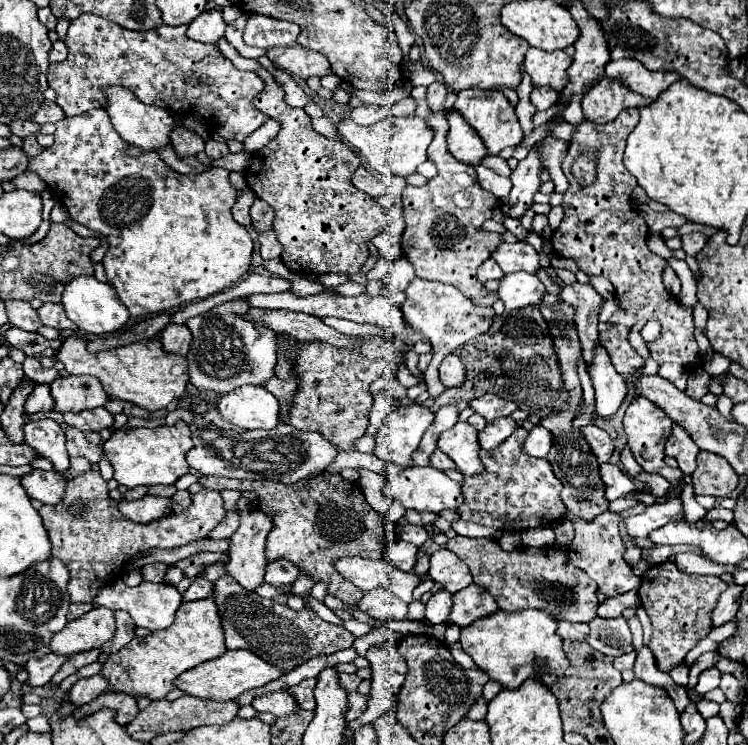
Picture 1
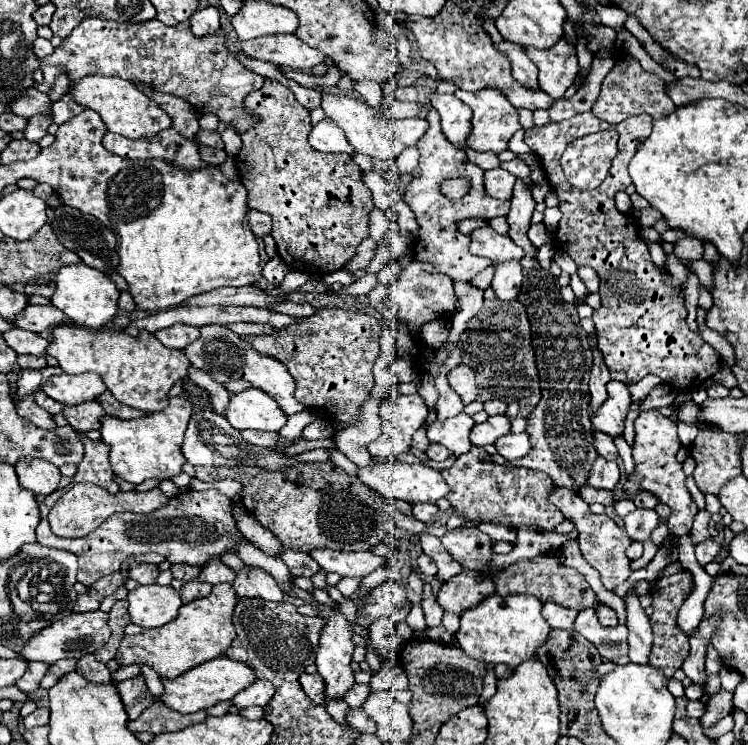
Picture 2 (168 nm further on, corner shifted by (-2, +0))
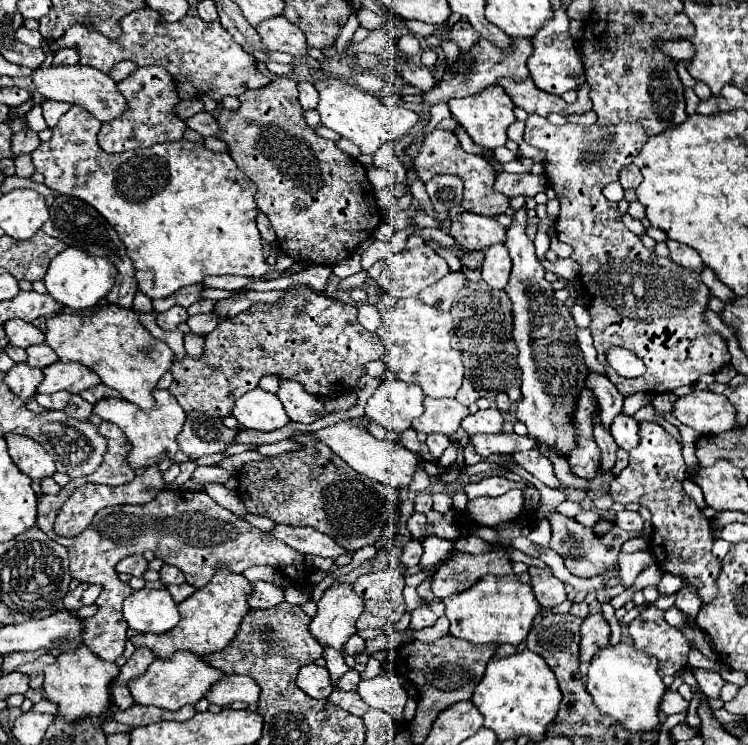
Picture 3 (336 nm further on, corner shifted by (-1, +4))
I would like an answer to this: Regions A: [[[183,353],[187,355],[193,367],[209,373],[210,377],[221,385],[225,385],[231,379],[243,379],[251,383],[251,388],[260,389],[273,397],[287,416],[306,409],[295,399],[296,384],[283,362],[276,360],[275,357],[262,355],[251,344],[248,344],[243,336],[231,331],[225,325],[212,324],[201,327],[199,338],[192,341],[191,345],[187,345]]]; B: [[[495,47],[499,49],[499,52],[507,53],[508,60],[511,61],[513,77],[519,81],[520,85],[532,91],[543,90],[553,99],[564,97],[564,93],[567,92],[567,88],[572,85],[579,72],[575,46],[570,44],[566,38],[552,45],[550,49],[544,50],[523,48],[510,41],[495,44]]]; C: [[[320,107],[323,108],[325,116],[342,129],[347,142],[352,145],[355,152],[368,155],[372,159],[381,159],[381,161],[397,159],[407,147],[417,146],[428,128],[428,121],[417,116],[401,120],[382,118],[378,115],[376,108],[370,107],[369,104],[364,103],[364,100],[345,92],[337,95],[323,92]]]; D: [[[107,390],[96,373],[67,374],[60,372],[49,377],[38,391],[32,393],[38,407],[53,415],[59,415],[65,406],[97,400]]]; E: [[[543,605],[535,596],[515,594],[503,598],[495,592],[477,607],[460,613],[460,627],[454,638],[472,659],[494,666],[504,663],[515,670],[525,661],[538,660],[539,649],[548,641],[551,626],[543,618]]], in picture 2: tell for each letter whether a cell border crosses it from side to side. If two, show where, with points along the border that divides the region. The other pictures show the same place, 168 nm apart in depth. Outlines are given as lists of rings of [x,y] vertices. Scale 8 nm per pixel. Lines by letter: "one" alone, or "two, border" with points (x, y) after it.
A: one
B: two, border (525, 48), (525, 54), (537, 70), (537, 81), (540, 89)
C: one
D: two, border (40, 387), (48, 396), (65, 405)
E: one

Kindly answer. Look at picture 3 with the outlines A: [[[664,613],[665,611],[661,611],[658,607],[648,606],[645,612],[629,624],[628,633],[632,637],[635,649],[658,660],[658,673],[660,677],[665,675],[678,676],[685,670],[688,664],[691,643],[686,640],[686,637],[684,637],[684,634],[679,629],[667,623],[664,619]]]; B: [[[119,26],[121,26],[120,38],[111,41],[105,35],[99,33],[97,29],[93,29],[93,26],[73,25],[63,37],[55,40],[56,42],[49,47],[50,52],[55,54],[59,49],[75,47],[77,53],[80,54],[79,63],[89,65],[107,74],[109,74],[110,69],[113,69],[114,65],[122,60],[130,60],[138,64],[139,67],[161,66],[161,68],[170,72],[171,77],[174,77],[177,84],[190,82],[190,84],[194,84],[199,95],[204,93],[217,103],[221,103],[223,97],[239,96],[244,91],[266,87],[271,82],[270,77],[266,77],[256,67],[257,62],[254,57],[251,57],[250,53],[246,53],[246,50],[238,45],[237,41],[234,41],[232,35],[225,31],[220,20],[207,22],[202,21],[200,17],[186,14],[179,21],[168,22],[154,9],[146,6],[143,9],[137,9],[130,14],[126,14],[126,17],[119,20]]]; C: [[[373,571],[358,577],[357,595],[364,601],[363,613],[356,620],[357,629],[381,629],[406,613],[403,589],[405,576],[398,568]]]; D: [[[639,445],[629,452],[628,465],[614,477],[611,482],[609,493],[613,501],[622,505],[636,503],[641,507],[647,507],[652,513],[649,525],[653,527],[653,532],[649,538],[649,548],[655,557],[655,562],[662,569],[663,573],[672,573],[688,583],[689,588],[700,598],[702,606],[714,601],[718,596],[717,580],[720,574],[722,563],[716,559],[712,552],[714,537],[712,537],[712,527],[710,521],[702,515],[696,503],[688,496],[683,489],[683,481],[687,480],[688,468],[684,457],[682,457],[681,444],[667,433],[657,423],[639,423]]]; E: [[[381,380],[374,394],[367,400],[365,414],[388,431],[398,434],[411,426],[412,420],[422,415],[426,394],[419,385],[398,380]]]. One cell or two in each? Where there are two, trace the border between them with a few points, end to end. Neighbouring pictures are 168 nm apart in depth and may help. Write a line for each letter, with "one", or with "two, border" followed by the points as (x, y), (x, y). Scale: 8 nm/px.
A: one
B: one
C: one
D: one
E: one

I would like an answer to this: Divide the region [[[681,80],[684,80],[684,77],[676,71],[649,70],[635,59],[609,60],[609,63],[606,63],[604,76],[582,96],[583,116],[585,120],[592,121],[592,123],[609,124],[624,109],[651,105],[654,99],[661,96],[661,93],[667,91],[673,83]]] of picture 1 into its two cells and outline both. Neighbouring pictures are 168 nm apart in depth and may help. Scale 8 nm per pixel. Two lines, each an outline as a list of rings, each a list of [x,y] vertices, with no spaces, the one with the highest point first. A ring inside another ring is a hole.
[[[630,58],[609,60],[604,76],[619,79],[634,93],[653,100],[660,97],[673,83],[684,80],[682,74],[676,71],[649,70],[642,63]]]
[[[602,76],[582,96],[582,113],[592,123],[609,124],[624,109],[648,106],[654,100],[628,89],[621,80]]]

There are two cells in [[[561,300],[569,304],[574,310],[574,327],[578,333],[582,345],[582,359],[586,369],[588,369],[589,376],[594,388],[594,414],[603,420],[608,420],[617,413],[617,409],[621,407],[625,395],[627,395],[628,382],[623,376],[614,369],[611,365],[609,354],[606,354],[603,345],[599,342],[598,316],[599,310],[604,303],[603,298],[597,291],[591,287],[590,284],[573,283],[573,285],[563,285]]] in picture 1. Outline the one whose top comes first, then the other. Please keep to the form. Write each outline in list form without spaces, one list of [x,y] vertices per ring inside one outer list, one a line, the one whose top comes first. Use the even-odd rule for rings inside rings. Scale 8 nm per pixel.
[[[590,284],[563,285],[561,300],[574,310],[574,327],[582,345],[582,359],[586,369],[592,368],[594,349],[599,342],[598,316],[603,298]]]
[[[601,344],[594,349],[592,368],[588,372],[594,388],[594,414],[608,420],[621,407],[629,383],[611,365],[609,354]]]

